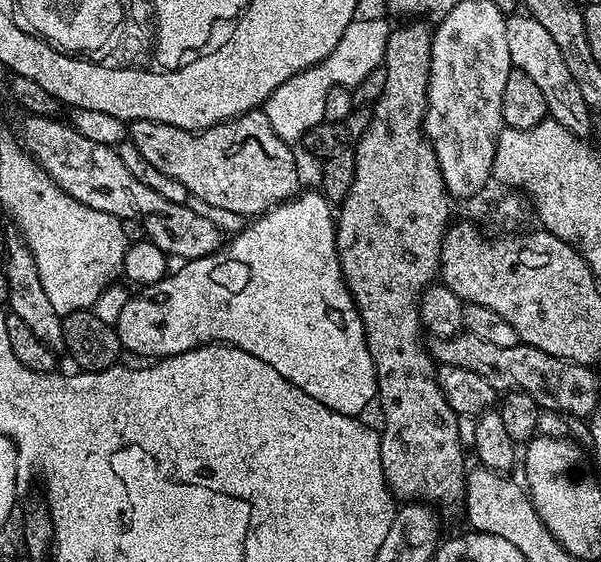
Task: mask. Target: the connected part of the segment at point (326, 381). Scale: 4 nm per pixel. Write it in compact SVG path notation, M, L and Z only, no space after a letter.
M320 192L314 194L302 193L292 200L273 207L265 211L264 214L252 219L253 227L245 230L233 243L226 245L224 249L215 254L209 254L205 258L194 258L186 261L172 272L160 278L155 284L144 287L134 298L129 298L121 306L121 311L117 314L115 329L122 347L129 350L141 360L160 360L170 358L176 354L182 354L188 350L193 350L196 346L207 346L210 344L224 344L234 346L259 360L263 360L265 366L273 369L273 373L278 374L281 379L288 382L294 390L307 392L308 398L319 400L327 408L331 408L340 414L350 416L360 415L360 410L368 404L369 398L365 394L372 395L377 388L377 368L371 360L369 345L365 339L365 326L361 323L361 318L357 315L357 306L353 302L353 297L349 294L345 286L345 277L341 274L341 265L337 255L337 223L335 221L335 210L329 207L330 199Z

